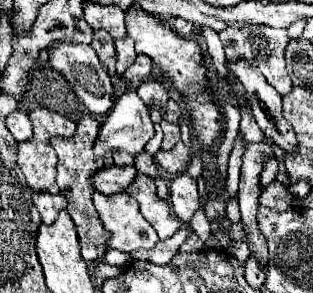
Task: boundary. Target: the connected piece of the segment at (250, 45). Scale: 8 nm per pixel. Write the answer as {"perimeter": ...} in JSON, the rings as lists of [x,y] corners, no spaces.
{"perimeter":[[[231,26],[231,28],[221,30],[219,38],[223,42],[223,48],[225,48],[225,54],[229,60],[237,60],[237,58],[249,60],[261,74],[265,74],[267,82],[273,84],[281,96],[289,94],[291,78],[289,78],[287,66],[285,66],[285,48],[289,46],[291,38],[289,38],[287,30],[277,30],[271,26],[243,26],[243,28]]]}

